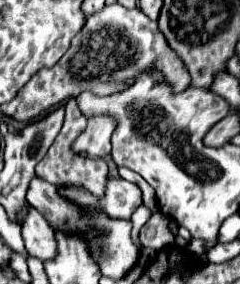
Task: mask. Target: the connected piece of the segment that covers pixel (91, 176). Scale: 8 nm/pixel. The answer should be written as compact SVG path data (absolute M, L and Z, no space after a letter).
M75 101L65 103L65 123L61 133L57 135L55 143L49 147L47 155L41 159L41 163L35 169L37 177L43 177L45 181L57 185L57 187L83 187L95 197L103 197L105 193L105 181L107 181L107 163L103 159L89 159L89 157L79 157L77 153L71 151L71 143L75 137L85 129L87 117L79 111Z

